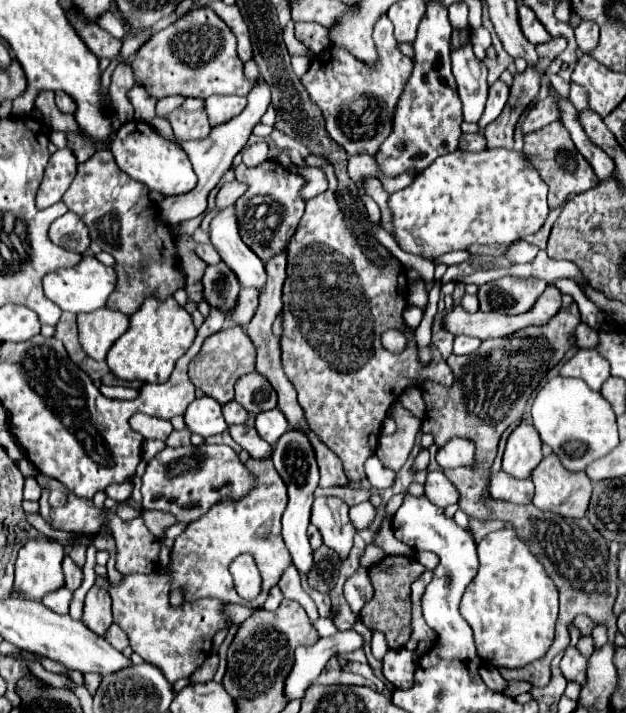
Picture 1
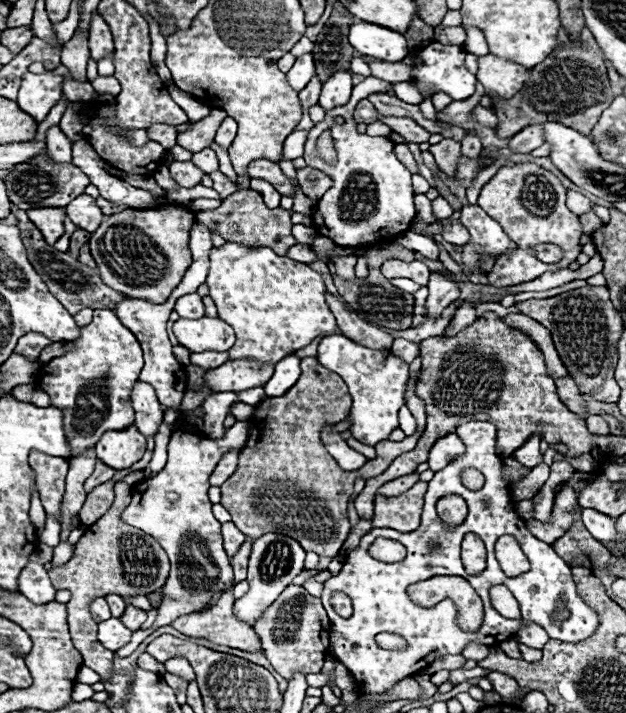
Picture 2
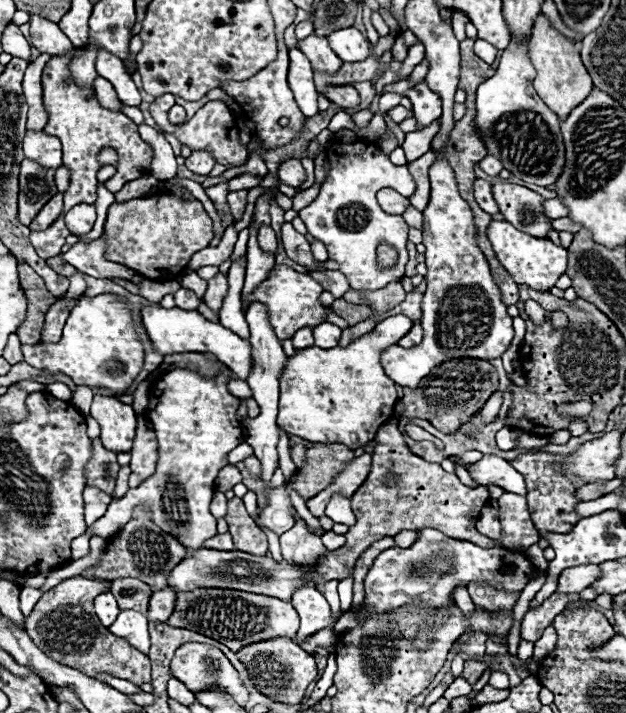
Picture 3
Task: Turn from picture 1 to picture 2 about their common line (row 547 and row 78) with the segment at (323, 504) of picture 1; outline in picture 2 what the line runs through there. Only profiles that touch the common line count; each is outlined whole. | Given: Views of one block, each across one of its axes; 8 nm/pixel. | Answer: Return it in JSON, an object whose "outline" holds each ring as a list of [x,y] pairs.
{"outline":[[[338,70],[334,72],[322,86],[322,94],[318,104],[324,110],[330,110],[334,106],[342,106],[348,102],[350,92],[352,92],[352,74],[348,70]]]}

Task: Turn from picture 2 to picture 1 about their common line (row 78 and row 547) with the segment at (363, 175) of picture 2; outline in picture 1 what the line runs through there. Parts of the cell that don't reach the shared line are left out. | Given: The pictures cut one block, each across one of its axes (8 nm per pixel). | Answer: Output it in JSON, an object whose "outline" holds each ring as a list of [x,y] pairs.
{"outline":[[[366,544],[364,554],[362,554],[358,560],[360,560],[360,566],[368,570],[368,568],[376,566],[384,556],[386,556],[386,552],[384,552],[380,546],[376,546],[376,544]]]}

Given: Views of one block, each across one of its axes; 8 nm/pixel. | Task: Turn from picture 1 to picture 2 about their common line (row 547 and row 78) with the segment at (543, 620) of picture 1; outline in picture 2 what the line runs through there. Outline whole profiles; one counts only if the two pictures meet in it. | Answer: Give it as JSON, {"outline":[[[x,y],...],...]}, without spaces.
{"outline":[[[498,56],[478,58],[478,80],[484,84],[486,92],[496,92],[502,98],[512,98],[526,82],[528,70],[514,62],[506,62]]]}

